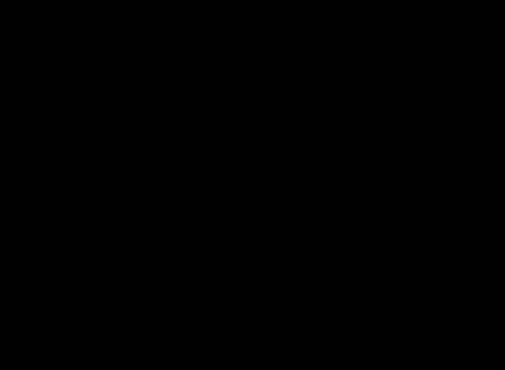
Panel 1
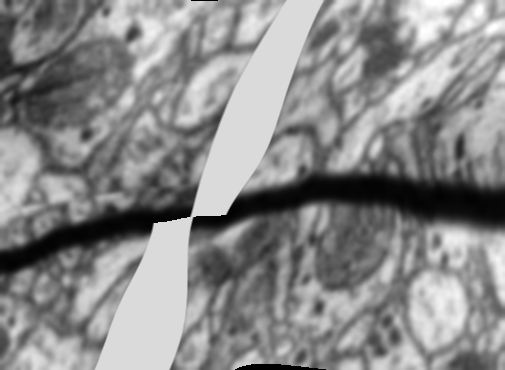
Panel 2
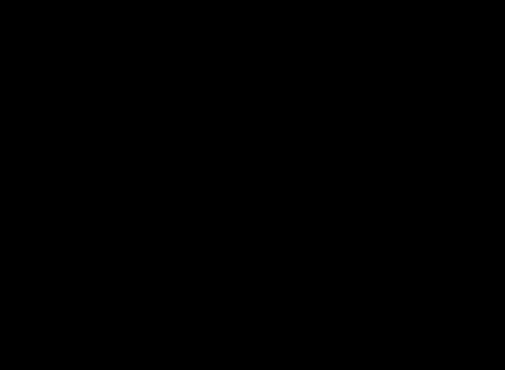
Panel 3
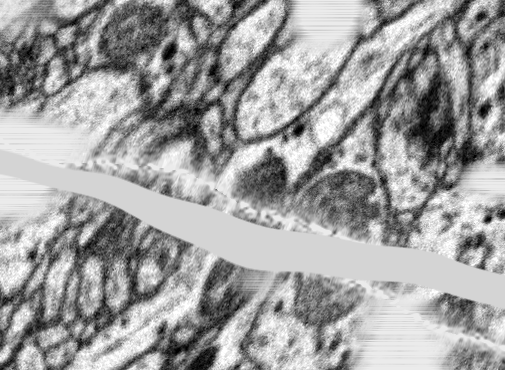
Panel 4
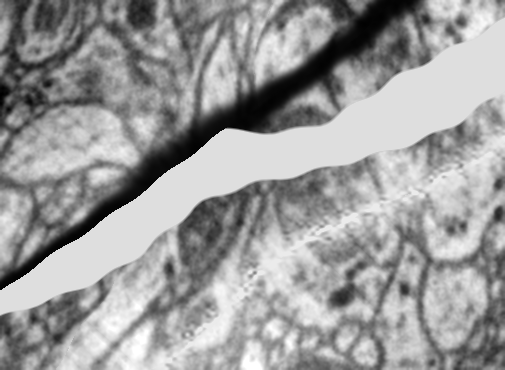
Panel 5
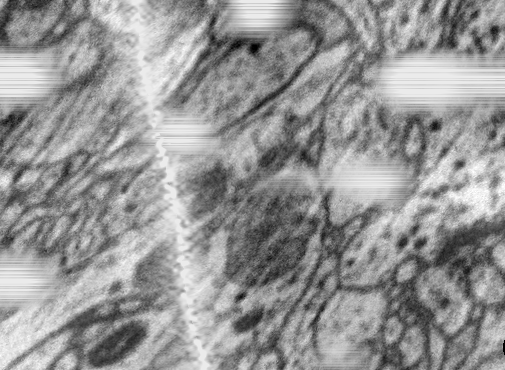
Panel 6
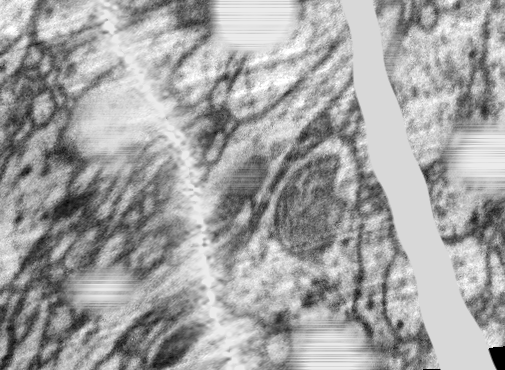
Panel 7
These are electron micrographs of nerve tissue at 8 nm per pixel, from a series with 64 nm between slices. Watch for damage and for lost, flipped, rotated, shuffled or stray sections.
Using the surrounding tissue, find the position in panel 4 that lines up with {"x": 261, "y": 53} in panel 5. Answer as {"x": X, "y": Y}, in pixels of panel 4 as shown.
{"x": 285, "y": 53}

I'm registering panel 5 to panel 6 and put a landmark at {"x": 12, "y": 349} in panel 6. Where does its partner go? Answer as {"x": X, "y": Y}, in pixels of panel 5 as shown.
{"x": 91, "y": 350}

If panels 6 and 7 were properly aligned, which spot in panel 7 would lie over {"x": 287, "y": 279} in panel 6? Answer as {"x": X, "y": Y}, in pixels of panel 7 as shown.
{"x": 335, "y": 253}

